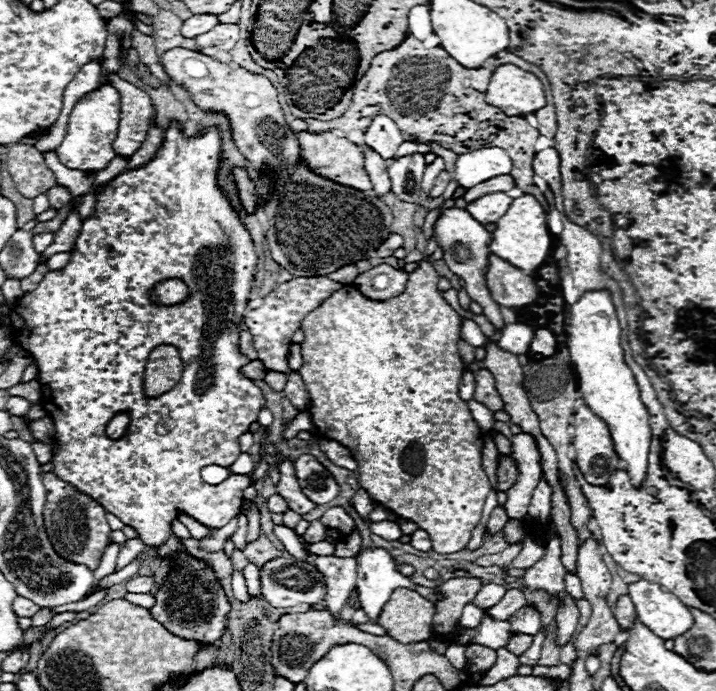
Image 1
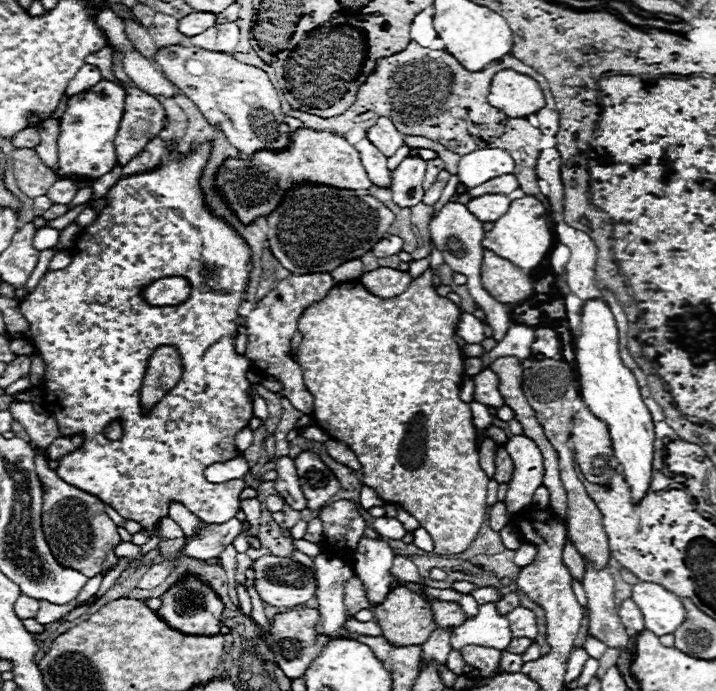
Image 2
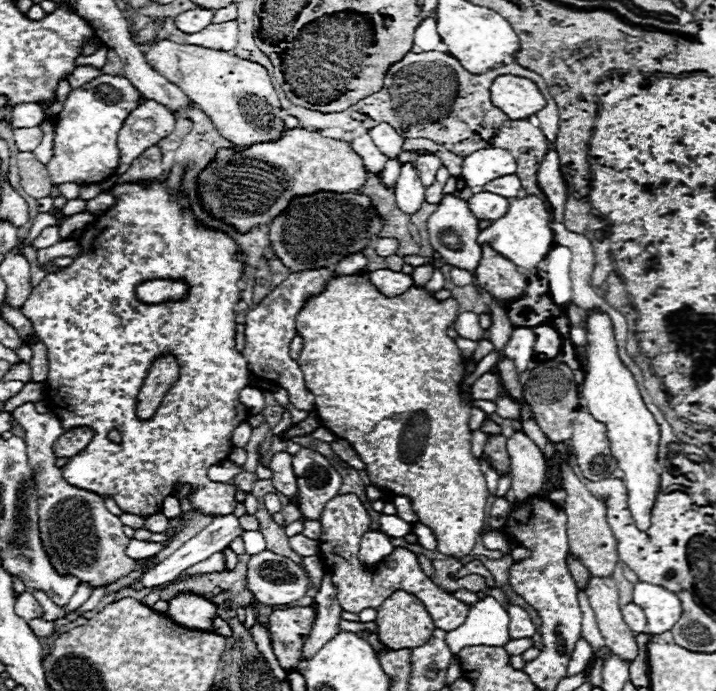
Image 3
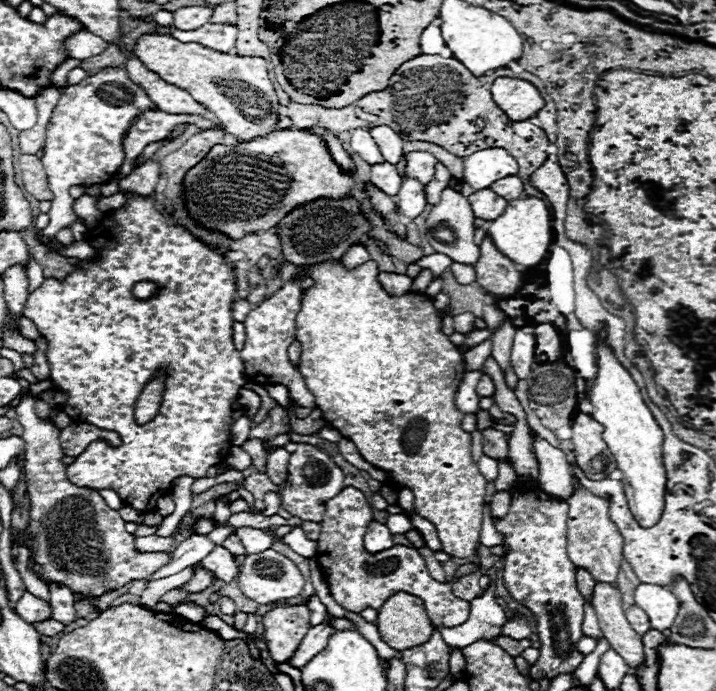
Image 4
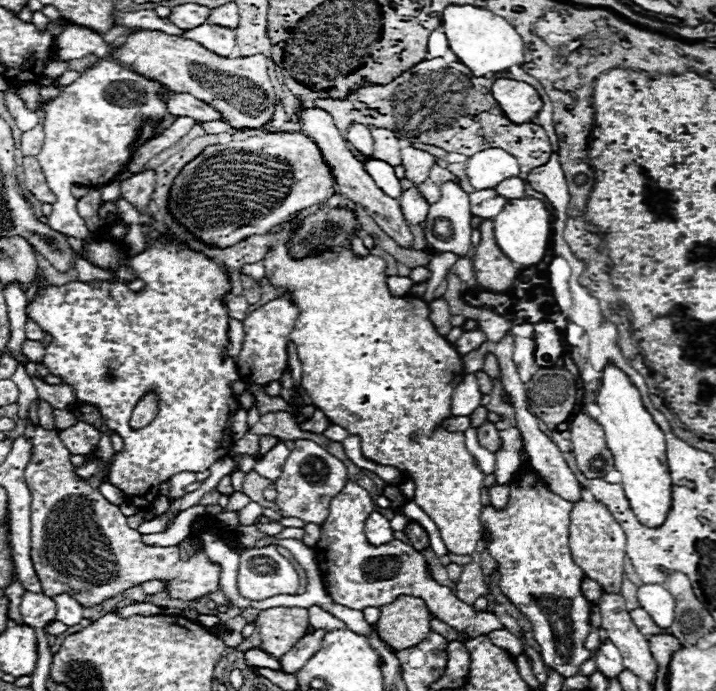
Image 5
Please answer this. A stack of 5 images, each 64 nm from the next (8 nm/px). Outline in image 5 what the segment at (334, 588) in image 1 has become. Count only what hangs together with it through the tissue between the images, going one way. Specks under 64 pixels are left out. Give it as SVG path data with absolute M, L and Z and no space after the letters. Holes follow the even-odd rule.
M316 630L314 634L308 634L304 638L300 638L292 648L290 652L286 652L278 662L282 664L282 672L286 674L296 674L308 660L310 656L320 648L322 644L322 638L324 638L326 630Z

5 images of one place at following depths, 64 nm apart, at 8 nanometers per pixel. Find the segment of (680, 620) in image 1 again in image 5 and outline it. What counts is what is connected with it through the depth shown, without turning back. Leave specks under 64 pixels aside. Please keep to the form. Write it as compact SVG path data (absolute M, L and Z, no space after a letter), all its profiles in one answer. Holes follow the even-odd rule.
M644 584L638 588L640 606L662 628L670 628L674 622L674 598L662 584Z

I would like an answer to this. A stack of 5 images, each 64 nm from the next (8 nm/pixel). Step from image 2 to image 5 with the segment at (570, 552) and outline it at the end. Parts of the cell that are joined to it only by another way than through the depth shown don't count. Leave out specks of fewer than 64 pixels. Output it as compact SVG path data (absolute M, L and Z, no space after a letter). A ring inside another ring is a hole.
M584 578L584 580L582 580L582 594L584 594L586 598L590 598L592 604L596 604L596 602L600 600L600 584L594 582L592 578Z

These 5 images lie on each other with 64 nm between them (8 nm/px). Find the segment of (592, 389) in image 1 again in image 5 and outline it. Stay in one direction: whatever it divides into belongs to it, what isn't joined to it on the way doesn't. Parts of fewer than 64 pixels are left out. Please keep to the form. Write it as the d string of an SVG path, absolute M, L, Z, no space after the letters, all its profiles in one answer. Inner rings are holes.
M606 366L596 404L602 410L596 422L604 428L608 448L614 456L614 466L622 474L622 486L632 512L648 528L662 526L672 508L672 478L662 430L644 408L640 394L634 390L628 376L616 366Z

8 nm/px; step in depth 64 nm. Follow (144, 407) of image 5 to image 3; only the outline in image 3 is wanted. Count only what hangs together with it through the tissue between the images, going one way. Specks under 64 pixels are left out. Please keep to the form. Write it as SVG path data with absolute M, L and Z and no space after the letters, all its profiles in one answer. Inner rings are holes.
M162 356L162 358L154 360L152 370L148 372L144 386L138 394L136 414L140 420L148 420L154 416L162 398L166 396L168 388L172 386L172 382L176 378L178 378L178 364L176 364L174 356Z

